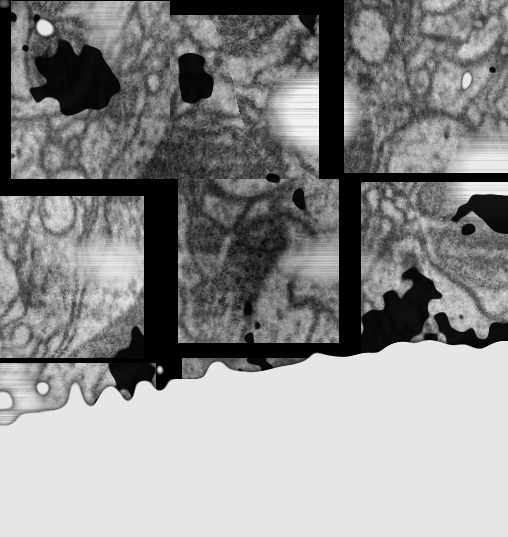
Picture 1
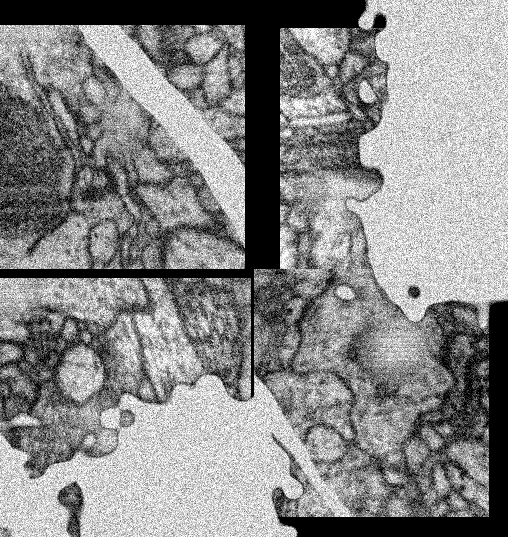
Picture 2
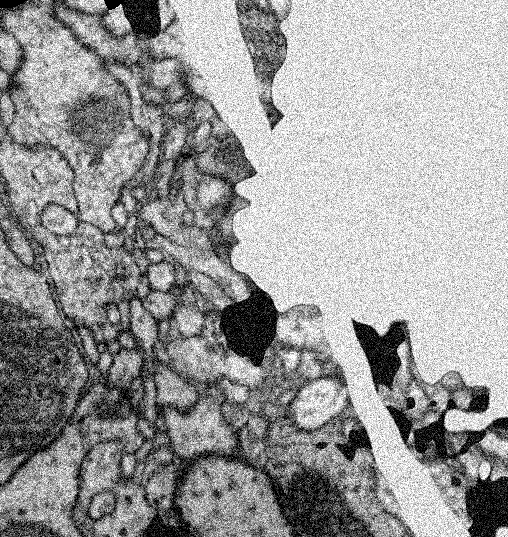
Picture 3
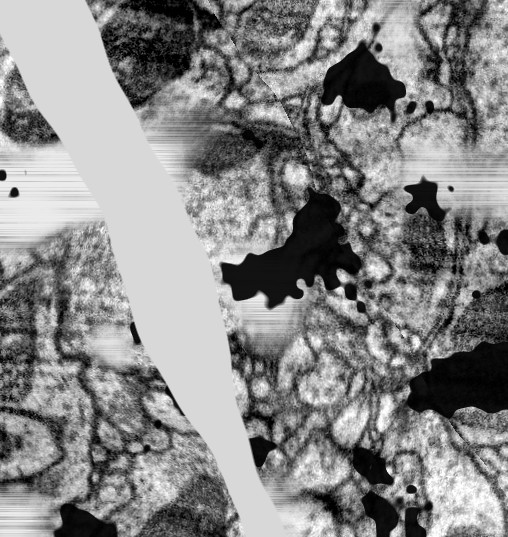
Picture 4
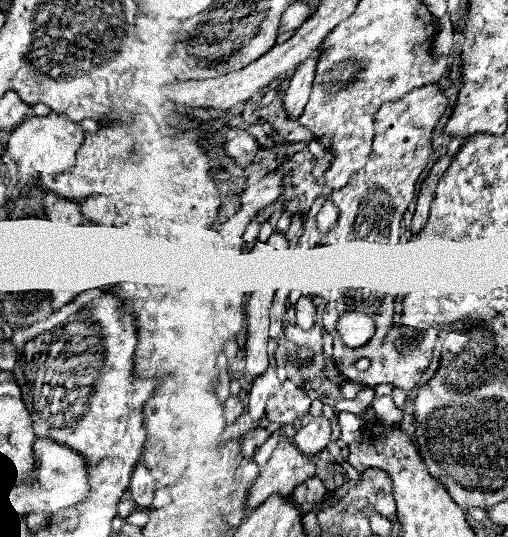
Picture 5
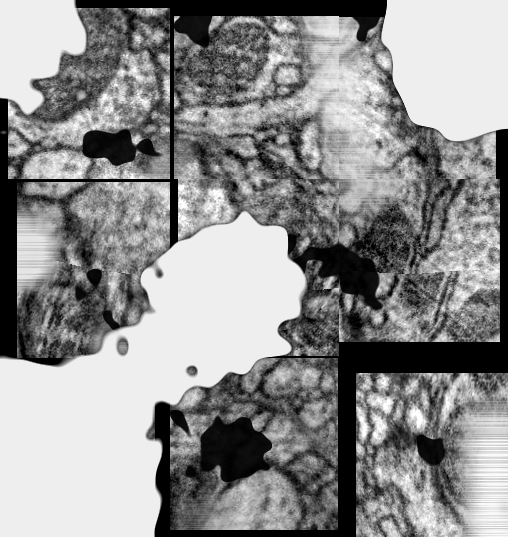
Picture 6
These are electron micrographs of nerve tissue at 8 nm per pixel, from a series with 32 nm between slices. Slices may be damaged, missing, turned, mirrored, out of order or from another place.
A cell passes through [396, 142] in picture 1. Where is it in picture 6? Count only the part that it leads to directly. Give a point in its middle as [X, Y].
[257, 516]

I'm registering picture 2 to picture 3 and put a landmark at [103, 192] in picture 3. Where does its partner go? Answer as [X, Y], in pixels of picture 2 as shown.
[395, 422]

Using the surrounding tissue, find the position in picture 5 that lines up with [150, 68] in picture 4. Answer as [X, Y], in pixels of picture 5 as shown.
[89, 42]

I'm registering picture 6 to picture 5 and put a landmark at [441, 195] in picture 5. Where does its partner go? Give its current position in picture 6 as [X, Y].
[452, 218]

